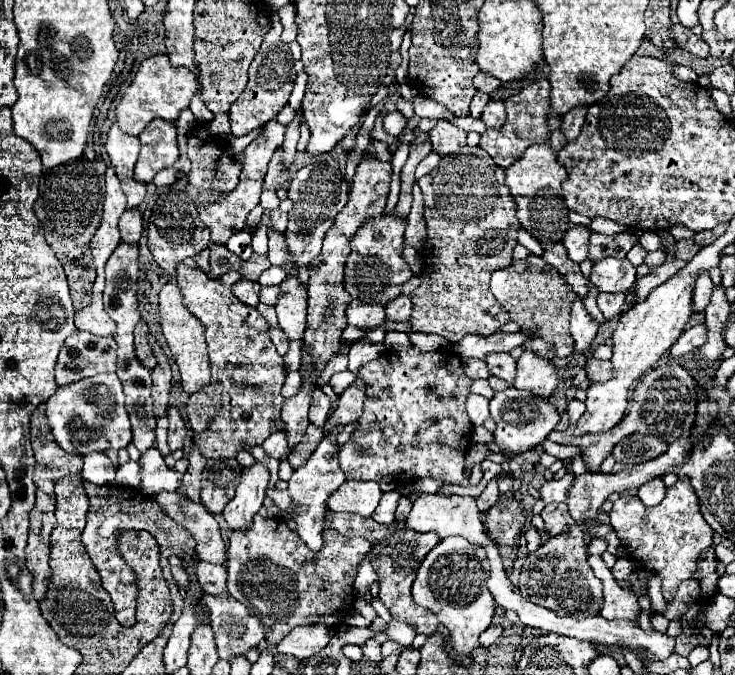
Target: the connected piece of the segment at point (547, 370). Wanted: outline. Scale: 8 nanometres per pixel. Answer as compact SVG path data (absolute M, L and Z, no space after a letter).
M524 351L522 357L518 359L514 387L546 399L554 393L556 385L558 385L558 375L556 375L554 363L540 359L532 351Z

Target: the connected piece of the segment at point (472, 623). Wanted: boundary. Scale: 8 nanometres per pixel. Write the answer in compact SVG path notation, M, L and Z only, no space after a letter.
M450 537L438 543L422 561L412 583L414 603L432 611L438 621L450 631L450 645L458 655L468 655L482 631L492 623L494 597L488 591L488 565L484 549L470 545L466 539Z

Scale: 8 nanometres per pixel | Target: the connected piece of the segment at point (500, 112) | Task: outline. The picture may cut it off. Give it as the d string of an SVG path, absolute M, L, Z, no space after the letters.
M490 101L490 103L484 107L482 121L484 121L488 127L492 127L492 129L502 127L502 125L504 125L504 121L506 121L504 101Z

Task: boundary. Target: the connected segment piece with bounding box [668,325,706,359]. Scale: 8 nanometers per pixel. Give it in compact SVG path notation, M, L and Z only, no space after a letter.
M696 325L696 327L690 327L682 333L682 337L672 345L668 357L670 359L680 359L684 357L686 353L690 353L692 349L696 349L698 345L702 345L706 341L706 325Z

